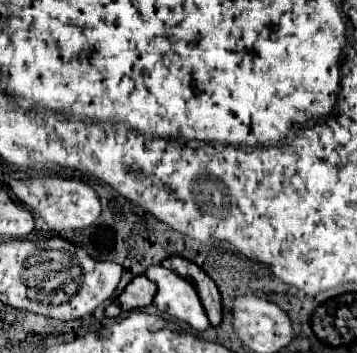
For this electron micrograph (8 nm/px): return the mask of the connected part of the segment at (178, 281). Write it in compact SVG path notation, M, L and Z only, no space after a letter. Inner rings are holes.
M148 266L144 274L158 286L152 302L158 310L166 308L168 314L188 322L196 330L206 330L210 326L204 308L200 306L200 298L196 290L192 290L192 284L184 282L184 278L164 266Z

